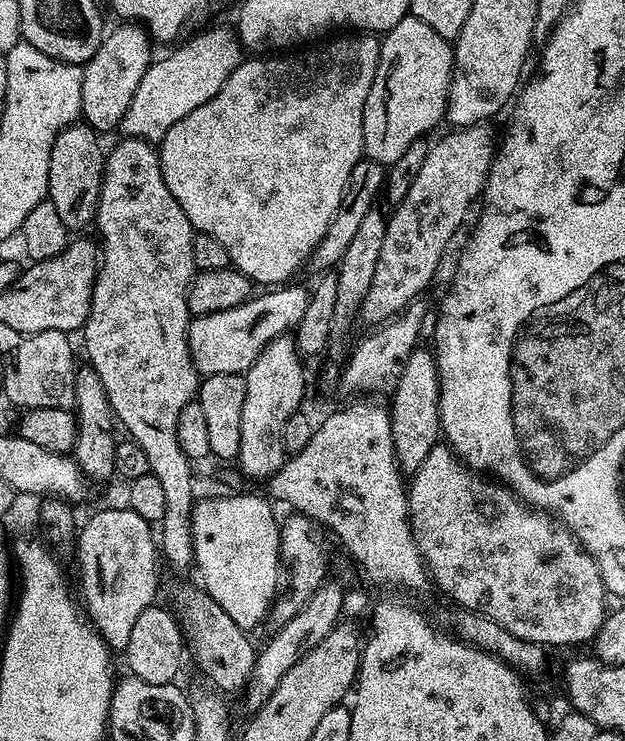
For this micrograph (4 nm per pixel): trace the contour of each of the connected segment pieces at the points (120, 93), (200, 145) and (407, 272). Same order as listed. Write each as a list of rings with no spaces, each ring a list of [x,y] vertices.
[[[124,22],[107,33],[101,40],[96,53],[83,65],[82,102],[80,111],[83,119],[97,133],[116,132],[122,118],[134,98],[134,90],[138,90],[138,82],[142,82],[142,74],[146,74],[149,64],[154,59],[153,41],[143,28],[132,22]]]
[[[344,34],[341,36],[344,36],[341,40],[329,39],[324,42],[329,42],[329,44],[321,43],[319,46],[309,47],[312,49],[302,53],[301,56],[272,54],[269,55],[272,56],[269,60],[260,60],[264,58],[245,59],[232,71],[230,78],[226,78],[222,90],[218,90],[218,94],[214,98],[210,98],[202,106],[198,106],[198,110],[190,110],[190,114],[186,114],[186,118],[174,122],[174,126],[170,126],[170,130],[166,130],[166,134],[158,141],[162,178],[166,182],[166,186],[170,186],[170,194],[174,194],[174,198],[178,202],[178,206],[182,206],[186,218],[190,218],[193,229],[199,235],[218,238],[218,242],[222,242],[222,246],[226,246],[226,254],[231,267],[250,277],[253,285],[283,285],[295,277],[292,275],[303,264],[305,267],[311,261],[318,242],[322,242],[330,222],[340,208],[354,166],[365,155],[364,107],[366,98],[370,94],[370,86],[374,82],[374,74],[378,70],[381,37],[376,34]]]
[[[481,122],[478,124],[471,124],[465,128],[458,128],[452,131],[449,131],[449,136],[444,136],[441,138],[437,144],[433,143],[428,149],[428,156],[424,159],[424,165],[422,170],[418,170],[418,178],[414,178],[414,186],[410,186],[410,190],[402,198],[400,204],[395,205],[394,211],[396,213],[393,216],[389,215],[387,217],[388,225],[386,226],[386,238],[382,238],[382,254],[378,254],[378,266],[374,269],[374,276],[370,278],[370,288],[366,290],[366,298],[362,302],[360,307],[359,319],[369,320],[369,325],[379,326],[384,323],[385,320],[390,320],[392,317],[403,312],[404,307],[413,300],[417,299],[421,295],[420,291],[431,282],[432,279],[436,276],[436,271],[440,268],[440,259],[444,256],[444,251],[448,248],[448,243],[456,236],[456,231],[460,228],[460,223],[468,216],[468,207],[472,203],[479,201],[481,199],[482,193],[484,191],[484,184],[488,181],[488,171],[492,165],[492,157],[494,155],[494,149],[497,147],[498,140],[497,137],[492,137],[492,128],[491,123]]]

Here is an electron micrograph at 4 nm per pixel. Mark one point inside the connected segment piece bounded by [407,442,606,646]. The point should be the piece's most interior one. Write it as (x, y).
(548, 589)

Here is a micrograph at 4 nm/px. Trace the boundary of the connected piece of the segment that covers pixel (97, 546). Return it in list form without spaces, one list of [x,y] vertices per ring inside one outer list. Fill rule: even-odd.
[[[127,506],[104,508],[79,525],[74,553],[80,563],[82,604],[93,628],[107,642],[109,649],[124,649],[142,610],[153,607],[155,600],[152,599],[160,584],[161,561],[158,559],[158,540],[152,528],[149,520]]]

